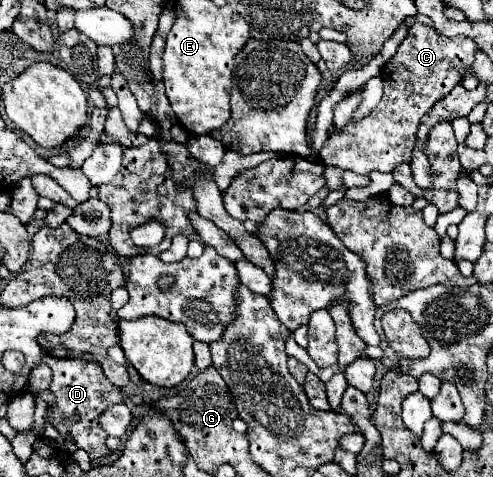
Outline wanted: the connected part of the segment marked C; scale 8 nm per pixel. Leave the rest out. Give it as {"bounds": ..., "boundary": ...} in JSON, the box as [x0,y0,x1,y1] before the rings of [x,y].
{"bounds":[320,23,476,175],"boundary":[[[414,23],[396,55],[382,67],[384,95],[378,107],[374,107],[366,117],[352,117],[342,129],[334,129],[320,149],[320,161],[360,175],[370,175],[372,171],[392,173],[398,165],[410,163],[420,119],[436,105],[436,101],[448,95],[450,89],[462,81],[460,69],[472,65],[476,49],[476,43],[468,37],[448,39],[436,33],[434,27]]]}

